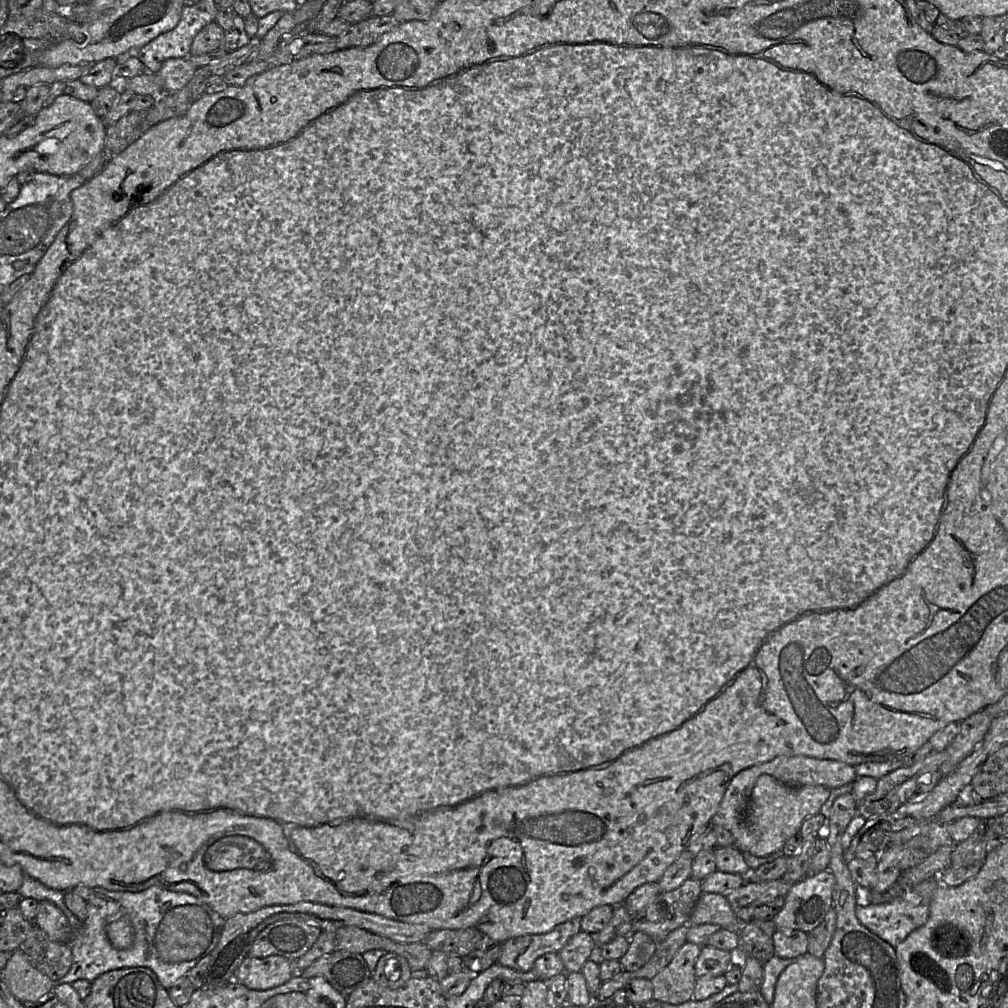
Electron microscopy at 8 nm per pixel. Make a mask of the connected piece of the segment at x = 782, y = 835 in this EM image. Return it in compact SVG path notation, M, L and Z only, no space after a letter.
M762 774L758 777L739 828L734 847L742 853L762 857L780 851L786 841L799 832L802 823L820 813L830 790L821 785L789 786L774 776Z

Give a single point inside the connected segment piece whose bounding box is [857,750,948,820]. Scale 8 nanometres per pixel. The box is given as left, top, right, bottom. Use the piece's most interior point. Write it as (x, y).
(897, 787)

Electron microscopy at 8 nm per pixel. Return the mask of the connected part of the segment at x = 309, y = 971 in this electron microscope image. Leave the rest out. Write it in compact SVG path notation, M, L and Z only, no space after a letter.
M339 951L320 957L297 974L304 978L323 977L343 996L348 997L371 977L362 954Z

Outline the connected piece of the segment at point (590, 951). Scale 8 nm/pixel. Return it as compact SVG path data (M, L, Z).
M579 931L558 952L565 973L580 972L584 963L596 955L596 946L591 934Z

